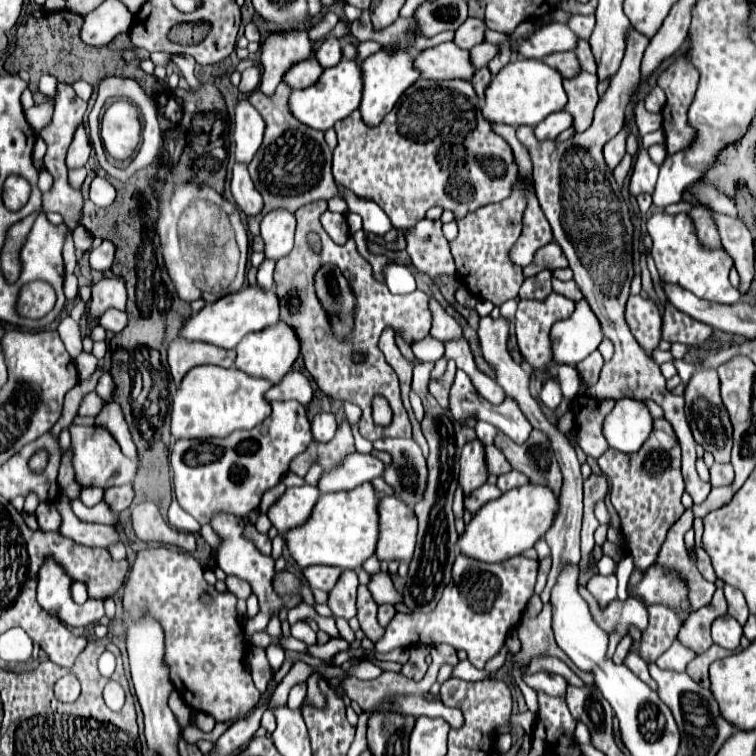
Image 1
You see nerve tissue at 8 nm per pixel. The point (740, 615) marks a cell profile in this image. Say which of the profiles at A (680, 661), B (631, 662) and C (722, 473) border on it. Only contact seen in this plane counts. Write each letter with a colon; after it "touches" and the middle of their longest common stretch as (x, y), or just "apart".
A: apart
B: apart
C: apart

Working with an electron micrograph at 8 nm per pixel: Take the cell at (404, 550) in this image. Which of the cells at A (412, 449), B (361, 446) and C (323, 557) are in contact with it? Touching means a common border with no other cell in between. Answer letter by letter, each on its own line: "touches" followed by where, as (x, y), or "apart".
A: touches (403, 501)
B: apart
C: touches (378, 526)

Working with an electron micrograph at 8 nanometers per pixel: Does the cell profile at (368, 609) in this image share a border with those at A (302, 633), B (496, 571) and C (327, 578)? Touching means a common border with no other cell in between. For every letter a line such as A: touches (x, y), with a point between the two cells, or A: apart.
A: apart
B: touches (381, 637)
C: apart

